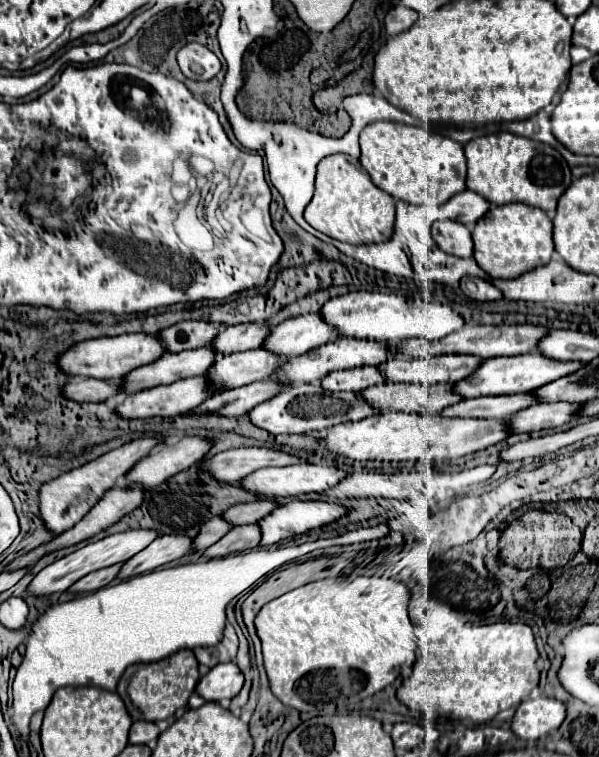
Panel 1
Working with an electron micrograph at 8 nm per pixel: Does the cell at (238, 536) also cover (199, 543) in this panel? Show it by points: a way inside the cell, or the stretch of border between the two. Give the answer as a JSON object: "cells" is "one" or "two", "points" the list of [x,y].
{"cells":"two","points":[[203,552],[207,547],[217,543],[221,537],[224,537],[232,527]]}

